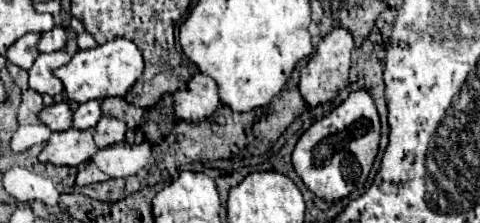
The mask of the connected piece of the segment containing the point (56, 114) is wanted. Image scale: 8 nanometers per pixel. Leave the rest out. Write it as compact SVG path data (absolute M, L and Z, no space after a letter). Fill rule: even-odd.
M54 103L40 111L40 121L52 131L68 131L72 127L72 109L68 103Z

